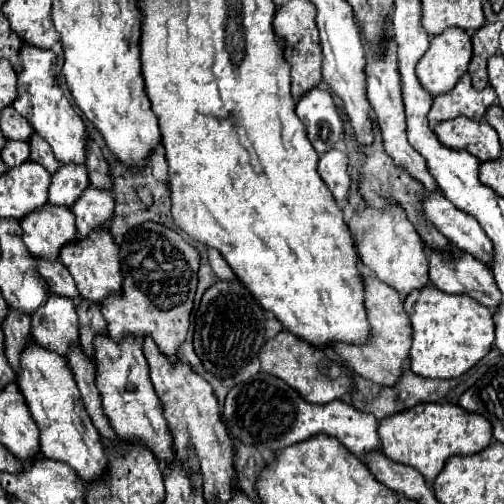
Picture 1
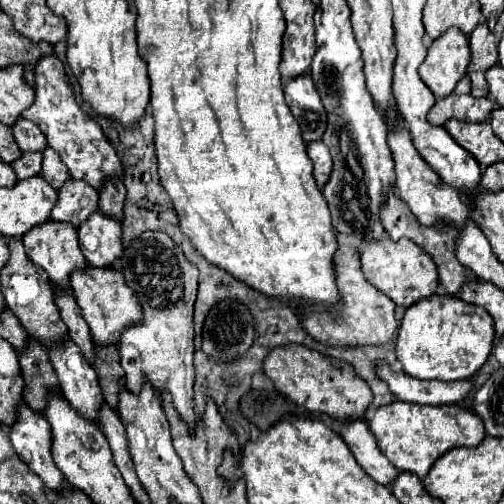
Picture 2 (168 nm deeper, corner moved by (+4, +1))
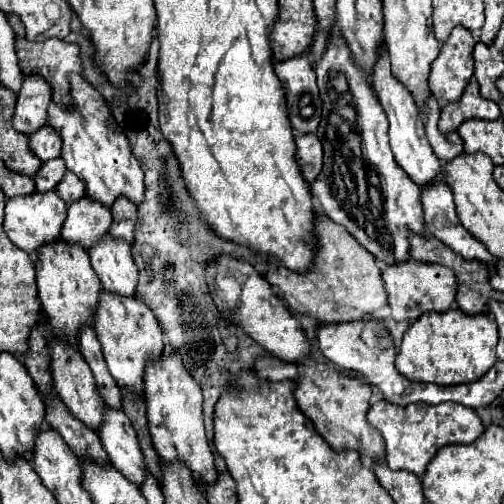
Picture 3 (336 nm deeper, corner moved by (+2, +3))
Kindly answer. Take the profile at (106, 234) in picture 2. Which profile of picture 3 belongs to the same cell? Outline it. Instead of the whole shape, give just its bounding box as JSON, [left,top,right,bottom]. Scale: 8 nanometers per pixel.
[88,236,138,296]

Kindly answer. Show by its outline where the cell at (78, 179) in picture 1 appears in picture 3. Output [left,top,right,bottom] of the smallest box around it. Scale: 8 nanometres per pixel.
[62,198,112,248]

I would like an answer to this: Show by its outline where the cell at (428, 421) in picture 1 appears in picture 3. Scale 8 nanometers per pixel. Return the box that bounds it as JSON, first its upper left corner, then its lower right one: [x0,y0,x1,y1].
[368,400,482,476]

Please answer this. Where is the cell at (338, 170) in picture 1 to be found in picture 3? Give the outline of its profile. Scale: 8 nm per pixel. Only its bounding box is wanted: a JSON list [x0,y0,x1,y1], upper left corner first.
[296,134,322,182]

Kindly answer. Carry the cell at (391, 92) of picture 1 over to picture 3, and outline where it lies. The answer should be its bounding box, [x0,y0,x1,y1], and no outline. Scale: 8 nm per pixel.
[422,180,498,264]

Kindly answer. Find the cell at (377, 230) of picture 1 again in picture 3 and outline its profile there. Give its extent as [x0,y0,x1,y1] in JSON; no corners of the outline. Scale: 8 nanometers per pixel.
[382,264,458,322]

